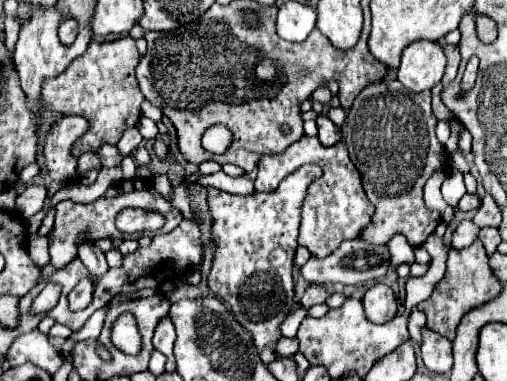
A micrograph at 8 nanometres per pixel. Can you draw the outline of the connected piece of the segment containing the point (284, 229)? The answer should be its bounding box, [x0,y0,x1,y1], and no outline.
[207,164,319,350]

